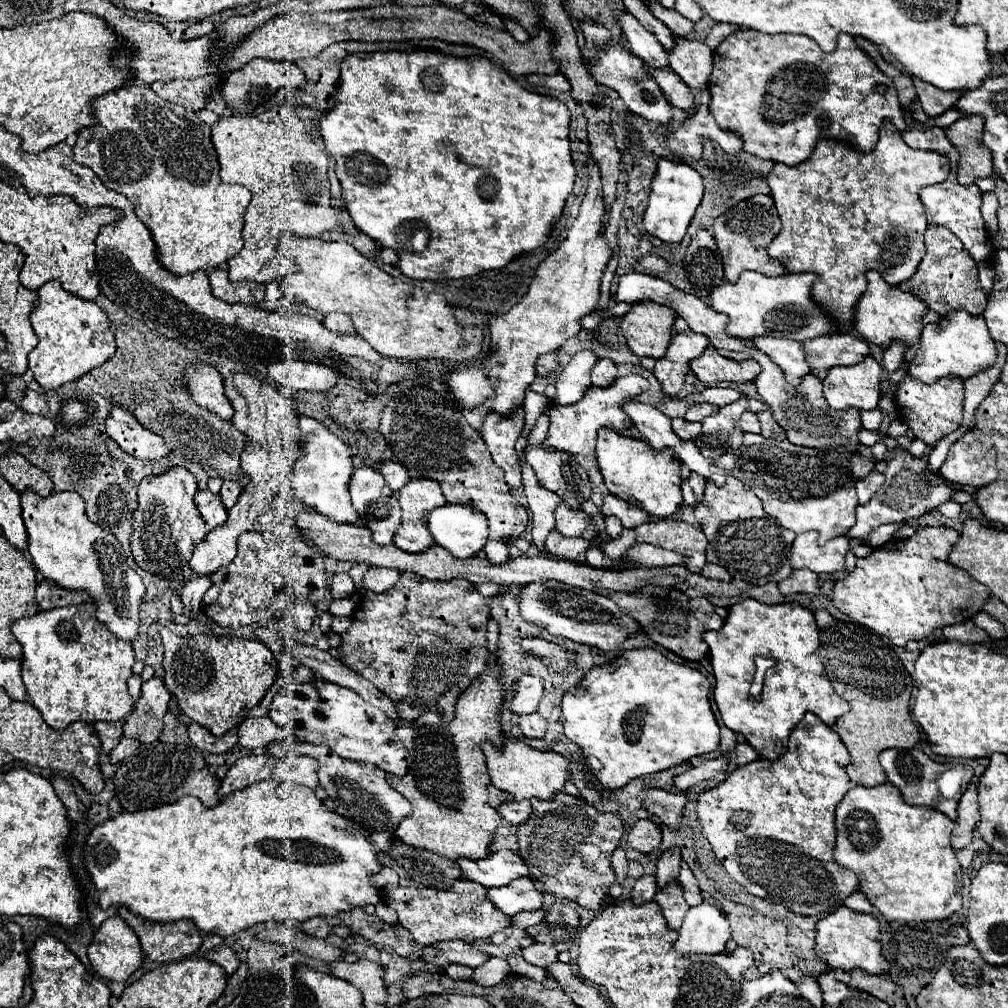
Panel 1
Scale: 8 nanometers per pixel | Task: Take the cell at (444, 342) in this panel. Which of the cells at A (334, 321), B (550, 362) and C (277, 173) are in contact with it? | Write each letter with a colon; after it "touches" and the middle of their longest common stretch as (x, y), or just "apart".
A: touches (346, 314)
B: apart
C: touches (293, 233)

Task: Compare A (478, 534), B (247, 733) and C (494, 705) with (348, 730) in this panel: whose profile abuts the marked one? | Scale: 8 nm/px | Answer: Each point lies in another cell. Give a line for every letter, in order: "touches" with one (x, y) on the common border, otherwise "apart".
A: apart
B: touches (282, 726)
C: touches (407, 753)

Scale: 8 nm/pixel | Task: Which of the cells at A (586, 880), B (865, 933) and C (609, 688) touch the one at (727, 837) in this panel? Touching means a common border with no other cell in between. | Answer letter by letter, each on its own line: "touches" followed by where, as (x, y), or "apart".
A: apart
B: touches (832, 911)
C: apart

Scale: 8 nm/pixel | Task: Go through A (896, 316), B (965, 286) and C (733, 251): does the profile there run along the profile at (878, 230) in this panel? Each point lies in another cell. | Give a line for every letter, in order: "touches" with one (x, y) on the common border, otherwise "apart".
A: touches (867, 287)
B: touches (921, 258)
C: touches (776, 235)

